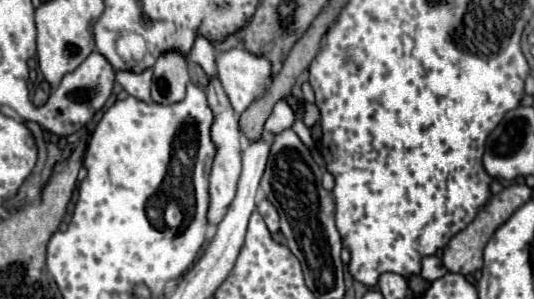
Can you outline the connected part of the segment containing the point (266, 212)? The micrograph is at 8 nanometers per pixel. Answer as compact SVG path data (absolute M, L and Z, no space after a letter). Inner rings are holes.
M261 201L261 203L259 203L259 213L261 213L261 217L265 219L267 229L269 229L271 233L279 231L279 215L277 215L277 209L275 209L269 201Z

